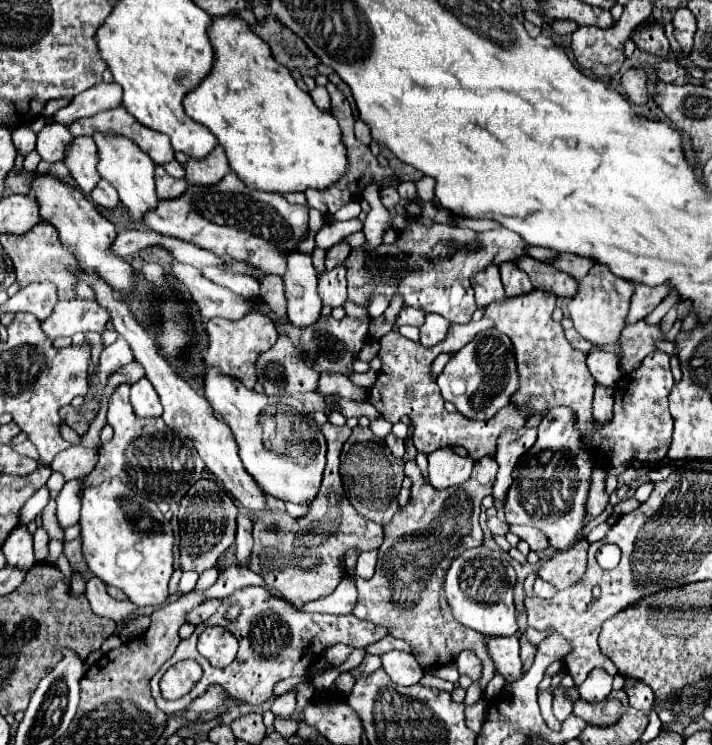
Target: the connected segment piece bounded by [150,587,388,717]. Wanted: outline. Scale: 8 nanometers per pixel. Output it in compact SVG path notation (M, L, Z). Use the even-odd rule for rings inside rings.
M244 587L244 589L238 589L232 595L224 597L222 599L222 605L216 609L216 613L204 625L196 627L194 633L188 639L180 641L180 645L178 645L174 657L168 661L168 665L162 665L162 669L152 677L152 681L150 681L150 685L152 685L152 697L154 697L156 705L168 717L184 717L184 713L188 711L190 703L196 697L200 697L202 693L206 693L206 689L210 685L220 685L230 699L236 699L236 701L248 703L248 705L260 705L260 703L264 703L266 699L272 697L272 687L280 679L286 679L286 677L304 677L308 665L312 665L316 661L314 643L320 643L320 653L324 653L328 647L332 647L336 643L344 643L344 645L350 645L350 647L358 649L358 647L366 647L370 643L376 643L376 641L384 639L386 635L388 635L388 629L384 629L380 625L374 625L374 623L368 623L368 621L360 621L354 615L304 613L304 611L298 611L288 601L276 599L276 597L268 595L268 591L262 589L262 587ZM234 603L240 603L242 605L242 613L240 613L240 619L238 621L230 623L230 621L224 619L224 611L230 605L234 605ZM214 625L220 625L226 631L230 631L238 639L238 645L240 645L238 655L236 655L236 661L232 661L226 669L212 667L196 651L198 635L206 627L214 627ZM182 659L196 659L202 665L202 669L204 669L204 677L182 699L178 699L178 701L166 701L160 695L158 683L160 683L162 675L168 671L168 667L172 667L174 663L178 663Z

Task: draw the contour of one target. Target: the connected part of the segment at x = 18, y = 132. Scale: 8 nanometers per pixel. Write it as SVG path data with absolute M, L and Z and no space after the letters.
M20 127L12 131L12 139L18 151L22 151L24 155L28 155L30 151L34 151L36 145L36 133L30 127Z

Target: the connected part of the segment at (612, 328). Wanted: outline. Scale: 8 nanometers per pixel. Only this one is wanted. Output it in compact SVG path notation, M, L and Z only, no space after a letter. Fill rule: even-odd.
M594 265L588 271L588 275L578 281L578 291L568 303L568 311L570 311L570 319L574 323L574 329L594 345L618 343L620 333L626 327L624 319L628 315L632 293L634 293L634 283L612 277L612 273L604 265Z

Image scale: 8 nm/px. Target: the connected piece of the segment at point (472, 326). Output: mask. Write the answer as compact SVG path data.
M484 317L480 321L472 321L468 325L452 325L446 341L434 347L424 347L420 342L412 341L402 336L398 330L390 331L380 339L380 353L378 357L382 359L382 369L378 373L376 383L366 391L366 401L370 401L380 415L386 421L400 421L400 417L408 417L414 421L414 447L420 453L430 455L436 449L442 447L454 447L460 445L468 451L472 459L482 459L486 455L496 453L496 439L498 435L510 427L510 429L520 429L524 427L526 419L518 409L512 409L512 405L500 409L492 419L488 421L472 421L466 419L462 413L448 413L444 407L444 399L440 395L440 389L432 377L432 363L440 353L450 353L462 349L468 341L472 341L478 333L492 329L492 319Z

